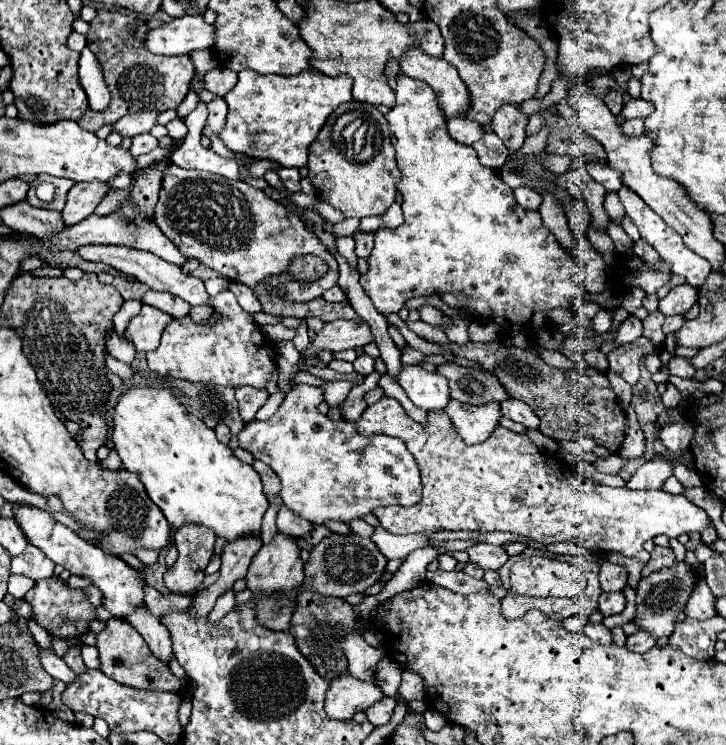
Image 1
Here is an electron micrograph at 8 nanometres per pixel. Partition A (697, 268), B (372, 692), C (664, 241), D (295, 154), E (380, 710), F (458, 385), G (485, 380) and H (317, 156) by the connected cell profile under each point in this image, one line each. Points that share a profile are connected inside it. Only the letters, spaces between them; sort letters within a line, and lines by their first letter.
A C
B
D
E
F G
H

